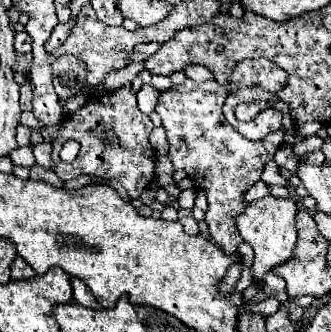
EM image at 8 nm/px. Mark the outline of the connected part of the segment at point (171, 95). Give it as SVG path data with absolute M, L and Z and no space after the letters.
M186 79L182 85L172 85L170 89L166 91L160 91L160 99L158 99L158 105L156 105L156 113L162 117L162 125L166 129L166 135L168 135L168 143L170 143L170 149L168 149L168 157L174 165L174 169L182 169L186 171L188 179L194 183L194 187L198 191L204 191L206 197L208 197L208 211L206 211L206 223L210 227L210 237L212 241L228 255L234 255L238 245L243 242L243 239L238 235L238 229L236 229L236 217L242 213L242 209L248 205L244 201L244 193L256 183L260 181L260 175L264 171L264 165L268 161L274 159L274 154L278 151L278 147L282 147L284 143L284 135L288 129L294 129L296 127L296 121L288 121L288 119L282 119L282 129L266 136L266 139L258 141L258 143L250 143L246 137L242 137L224 117L222 113L222 105L224 105L224 93L222 93L222 85L218 85L216 81L208 81L208 83L196 83L192 79Z

